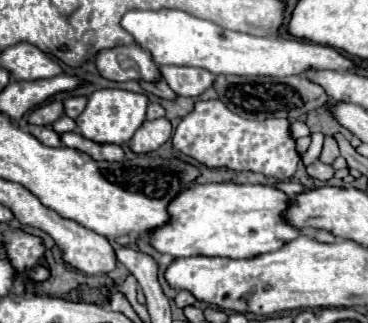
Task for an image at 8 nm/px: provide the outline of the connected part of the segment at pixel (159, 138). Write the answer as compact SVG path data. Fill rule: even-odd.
M157 118L157 120L145 120L141 128L133 134L129 148L135 154L147 154L163 146L171 138L171 122L167 118Z

